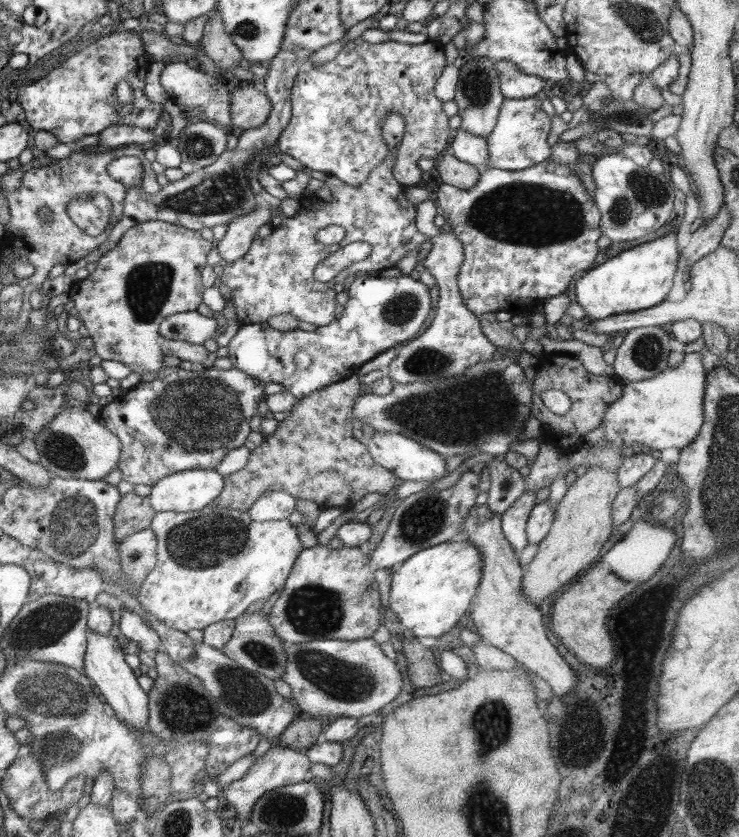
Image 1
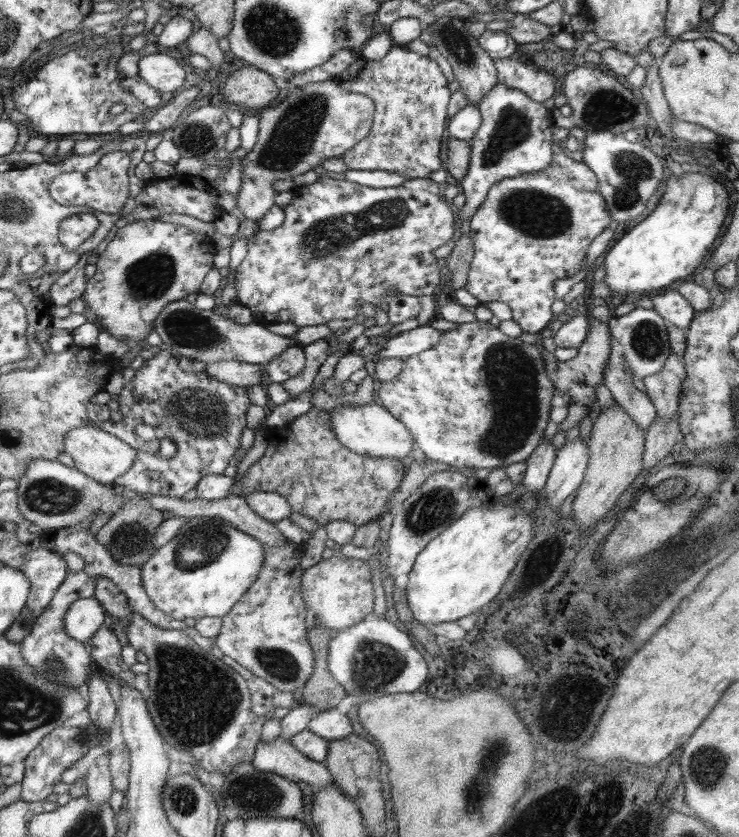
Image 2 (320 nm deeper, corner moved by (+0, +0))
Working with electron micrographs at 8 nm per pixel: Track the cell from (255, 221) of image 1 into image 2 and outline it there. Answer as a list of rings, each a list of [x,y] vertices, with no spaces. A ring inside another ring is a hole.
[[[332,79],[324,82],[304,84],[292,92],[284,101],[276,106],[267,107],[259,114],[259,136],[251,151],[241,161],[241,183],[236,206],[243,212],[245,218],[257,222],[270,208],[275,206],[275,195],[272,184],[276,180],[292,179],[295,175],[304,174],[308,170],[317,168],[328,159],[340,157],[354,145],[367,139],[371,132],[375,112],[375,104],[368,96],[348,92]]]

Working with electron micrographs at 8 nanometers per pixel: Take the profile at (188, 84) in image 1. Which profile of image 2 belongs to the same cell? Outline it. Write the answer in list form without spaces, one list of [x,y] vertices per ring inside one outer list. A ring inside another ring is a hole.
[[[164,50],[141,57],[138,69],[138,76],[146,85],[158,90],[167,98],[174,95],[174,90],[178,91],[186,80],[184,66]]]

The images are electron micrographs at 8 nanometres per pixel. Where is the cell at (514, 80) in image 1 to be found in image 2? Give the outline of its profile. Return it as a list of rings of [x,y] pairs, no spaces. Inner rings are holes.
[[[500,58],[495,60],[498,81],[507,88],[524,92],[530,99],[543,103],[554,96],[555,78],[550,72],[536,71],[519,59]]]

